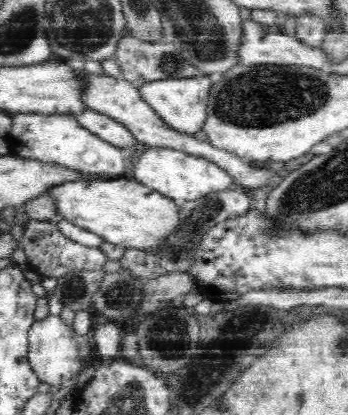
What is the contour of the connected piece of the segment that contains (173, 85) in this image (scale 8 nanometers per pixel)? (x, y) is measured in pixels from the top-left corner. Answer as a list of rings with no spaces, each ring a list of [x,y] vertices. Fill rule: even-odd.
[[[198,74],[184,78],[169,78],[147,82],[140,88],[144,100],[152,105],[156,112],[176,129],[195,133],[203,130],[208,120],[208,100],[211,97],[212,86],[215,85],[215,78],[211,75]]]

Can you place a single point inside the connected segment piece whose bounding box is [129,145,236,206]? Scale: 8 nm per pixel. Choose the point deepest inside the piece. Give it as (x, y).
(180, 176)

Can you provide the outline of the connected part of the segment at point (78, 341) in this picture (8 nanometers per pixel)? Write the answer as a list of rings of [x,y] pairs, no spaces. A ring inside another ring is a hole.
[[[51,314],[37,320],[29,332],[28,359],[30,359],[32,369],[39,374],[42,382],[60,386],[63,382],[70,382],[70,380],[72,380],[76,374],[80,374],[84,368],[95,367],[97,363],[100,362],[100,358],[96,352],[95,331],[94,326],[87,334],[80,334],[80,332],[74,330],[73,324],[70,324],[68,320],[61,318],[60,315],[55,316],[54,314]]]

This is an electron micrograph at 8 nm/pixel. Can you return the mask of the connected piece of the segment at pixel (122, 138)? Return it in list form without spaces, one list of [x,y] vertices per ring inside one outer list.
[[[89,108],[78,114],[75,119],[80,126],[114,146],[125,150],[136,144],[133,134],[121,122],[107,114]]]

